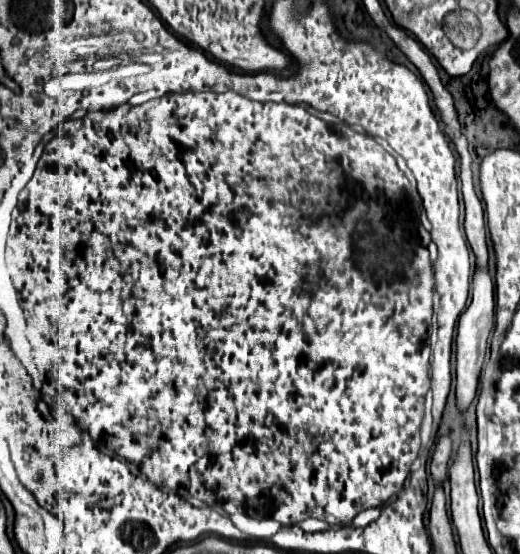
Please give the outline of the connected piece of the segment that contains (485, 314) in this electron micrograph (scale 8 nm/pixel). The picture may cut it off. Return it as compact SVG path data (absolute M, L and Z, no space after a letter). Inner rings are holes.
M476 271L474 283L472 283L472 303L460 315L458 337L456 337L456 401L458 401L460 411L466 411L472 399L476 397L478 377L484 363L486 341L488 341L492 325L494 325L494 285L490 281L488 271Z

